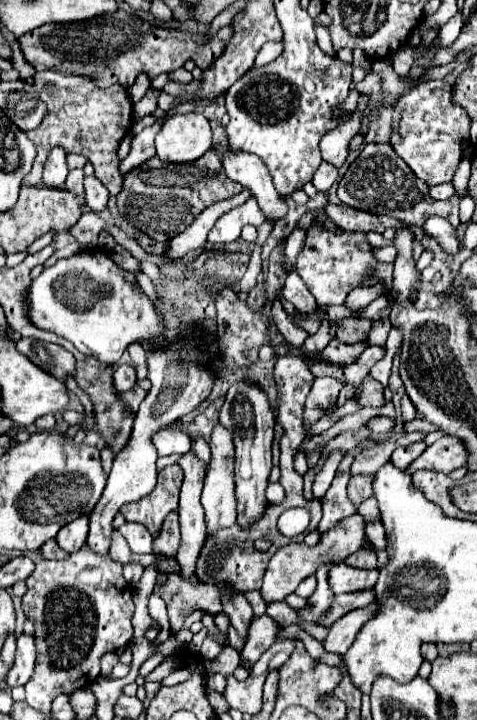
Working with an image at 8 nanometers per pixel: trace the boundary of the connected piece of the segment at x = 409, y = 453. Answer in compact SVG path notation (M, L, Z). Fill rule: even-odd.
M418 441L418 443L412 443L412 445L406 445L406 447L398 447L394 453L392 453L392 463L400 469L400 471L406 471L410 467L410 463L422 455L422 451L426 449L426 443L424 441Z

